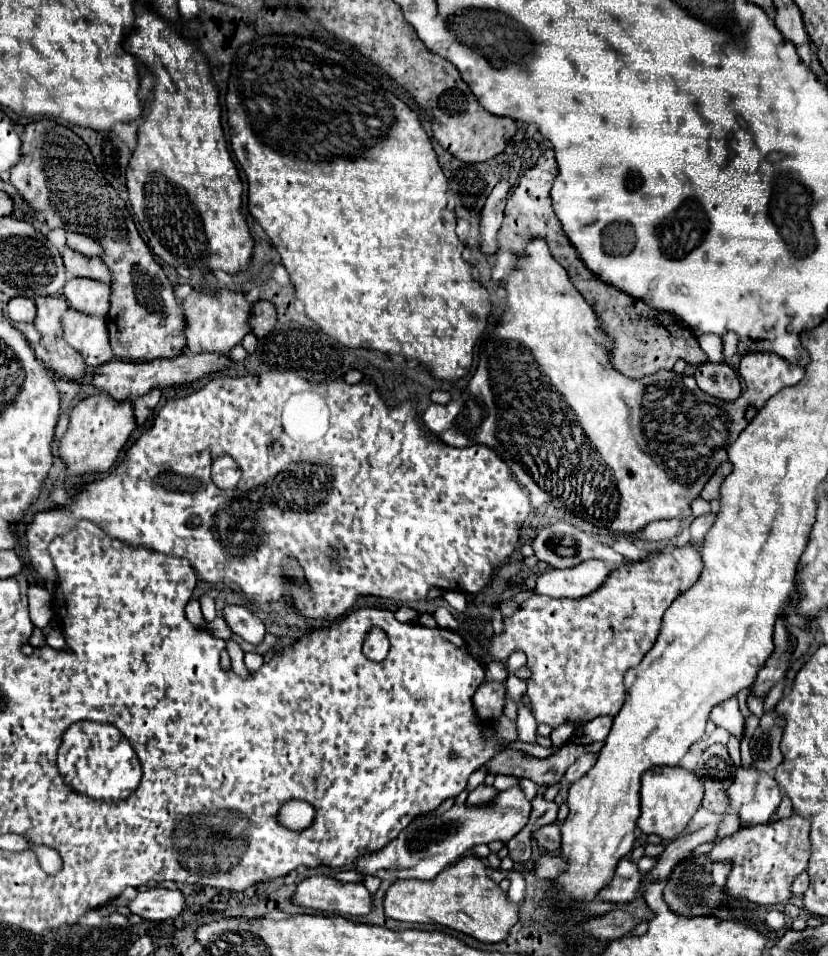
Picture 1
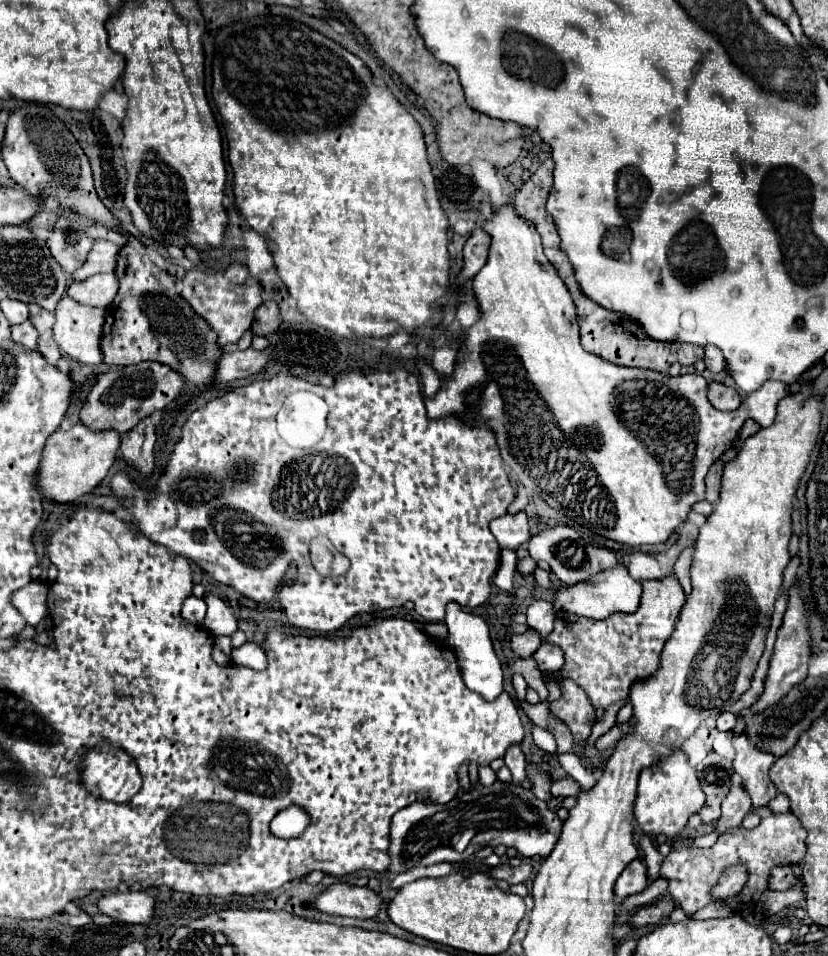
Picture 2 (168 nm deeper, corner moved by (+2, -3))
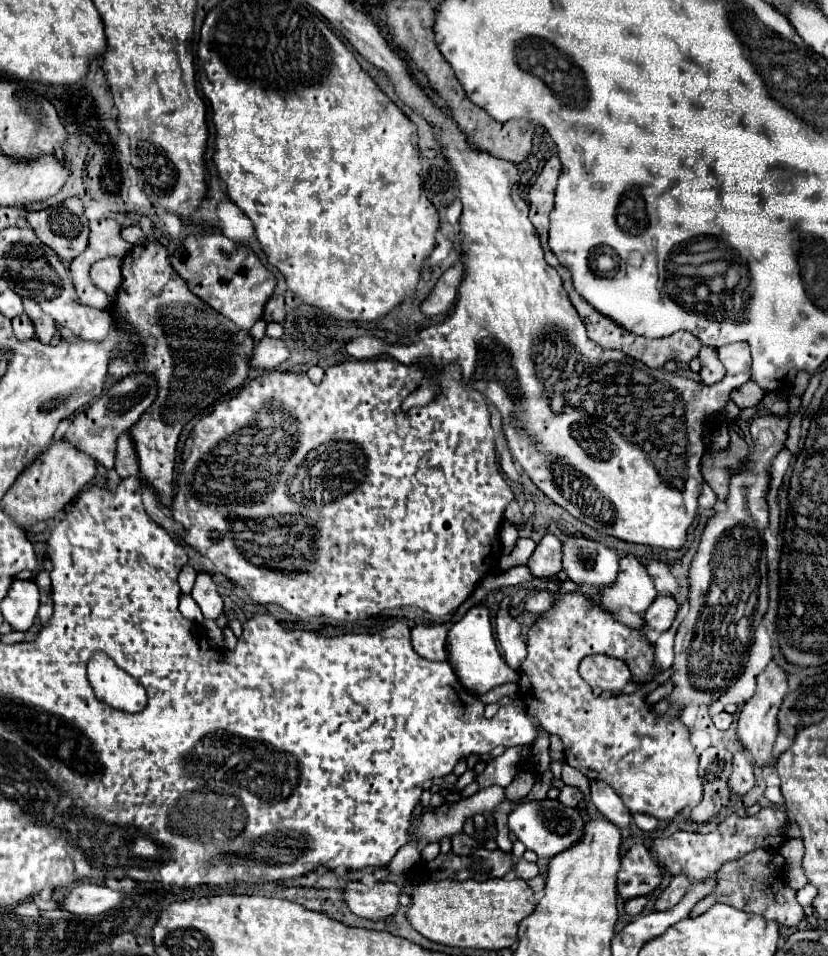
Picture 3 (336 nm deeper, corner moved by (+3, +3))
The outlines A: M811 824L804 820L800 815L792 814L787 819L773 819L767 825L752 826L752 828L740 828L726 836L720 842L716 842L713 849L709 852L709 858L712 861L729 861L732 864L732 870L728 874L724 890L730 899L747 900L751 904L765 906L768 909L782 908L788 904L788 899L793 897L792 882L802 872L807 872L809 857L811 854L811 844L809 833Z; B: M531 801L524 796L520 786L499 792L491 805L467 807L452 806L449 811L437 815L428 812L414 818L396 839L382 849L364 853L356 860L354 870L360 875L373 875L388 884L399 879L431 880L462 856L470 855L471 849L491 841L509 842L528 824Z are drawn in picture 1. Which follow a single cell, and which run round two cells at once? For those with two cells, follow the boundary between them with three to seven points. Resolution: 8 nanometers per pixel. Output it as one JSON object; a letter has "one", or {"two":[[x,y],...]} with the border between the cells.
{"A":"one","B":"one"}

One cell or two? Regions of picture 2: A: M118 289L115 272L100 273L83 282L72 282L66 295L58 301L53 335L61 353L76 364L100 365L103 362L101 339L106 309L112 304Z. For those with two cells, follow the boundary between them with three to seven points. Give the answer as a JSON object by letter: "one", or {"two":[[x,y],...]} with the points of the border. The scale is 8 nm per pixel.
{"A":{"two":[[66,295],[71,296],[82,304],[105,309]]}}

